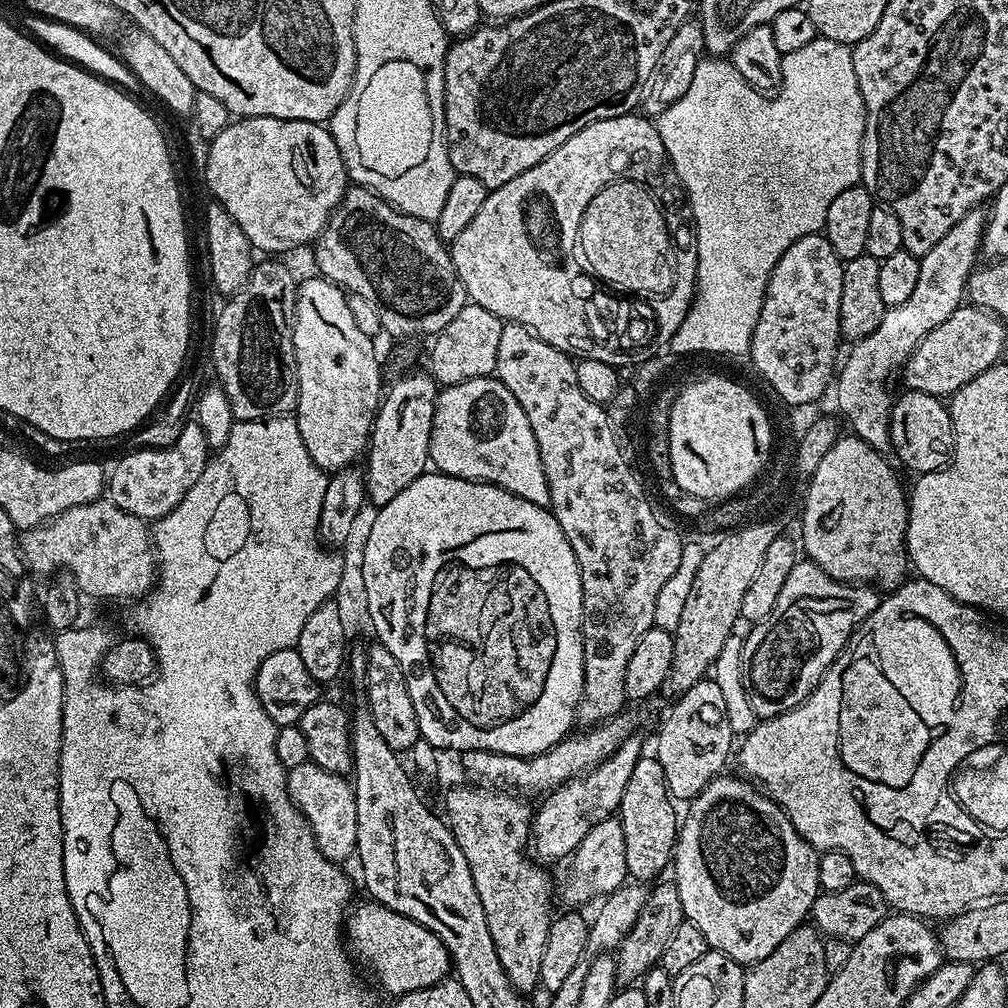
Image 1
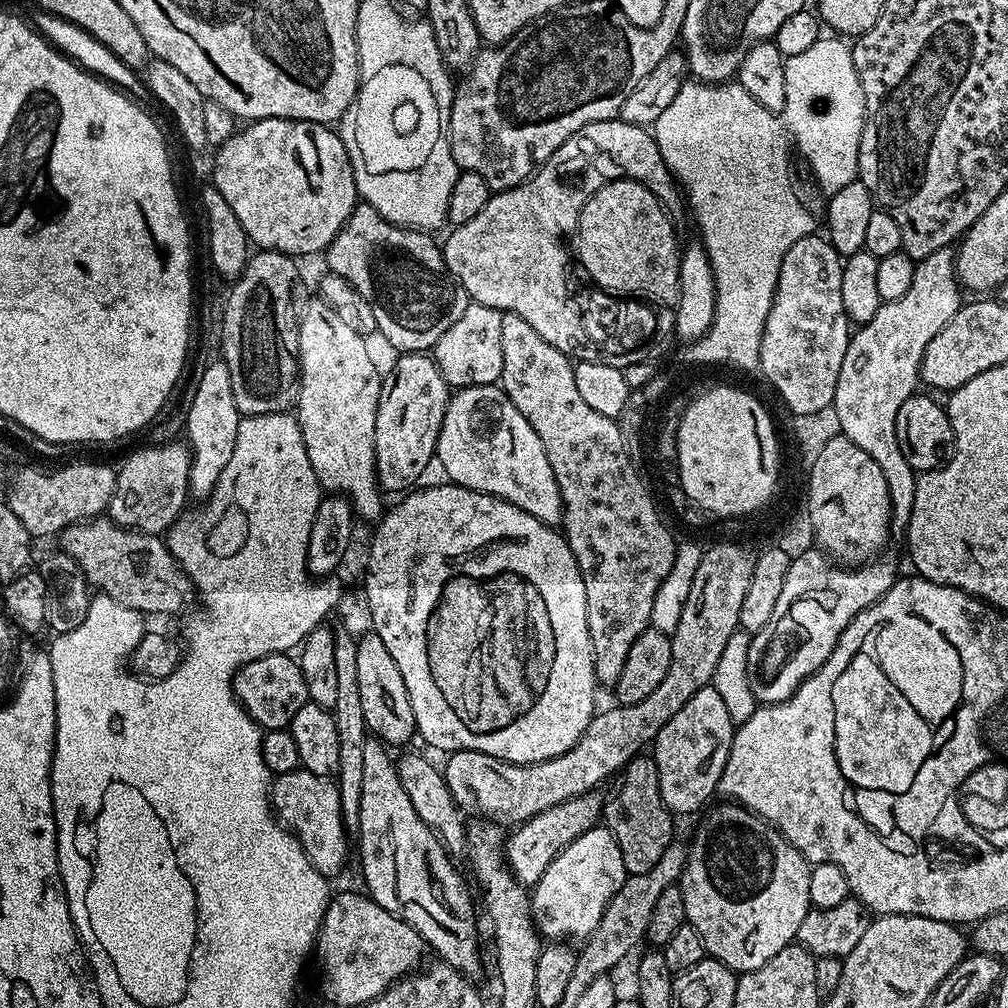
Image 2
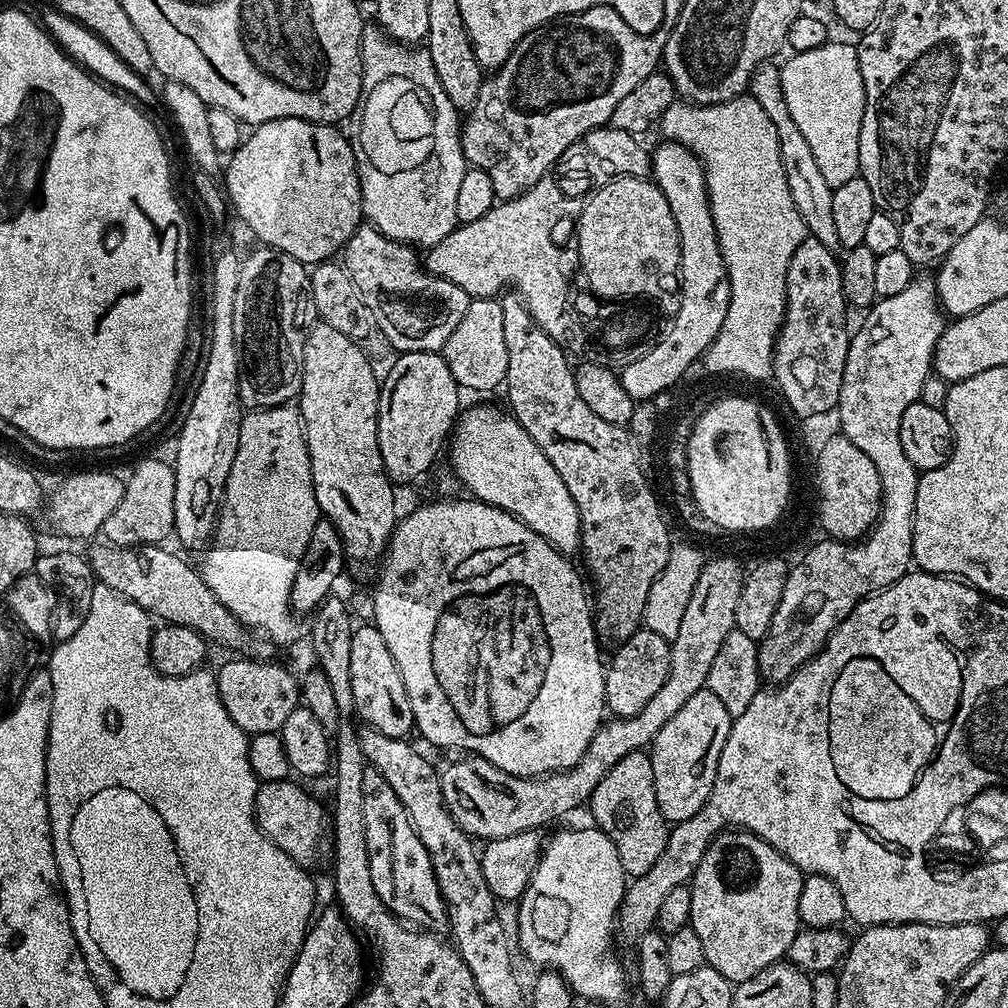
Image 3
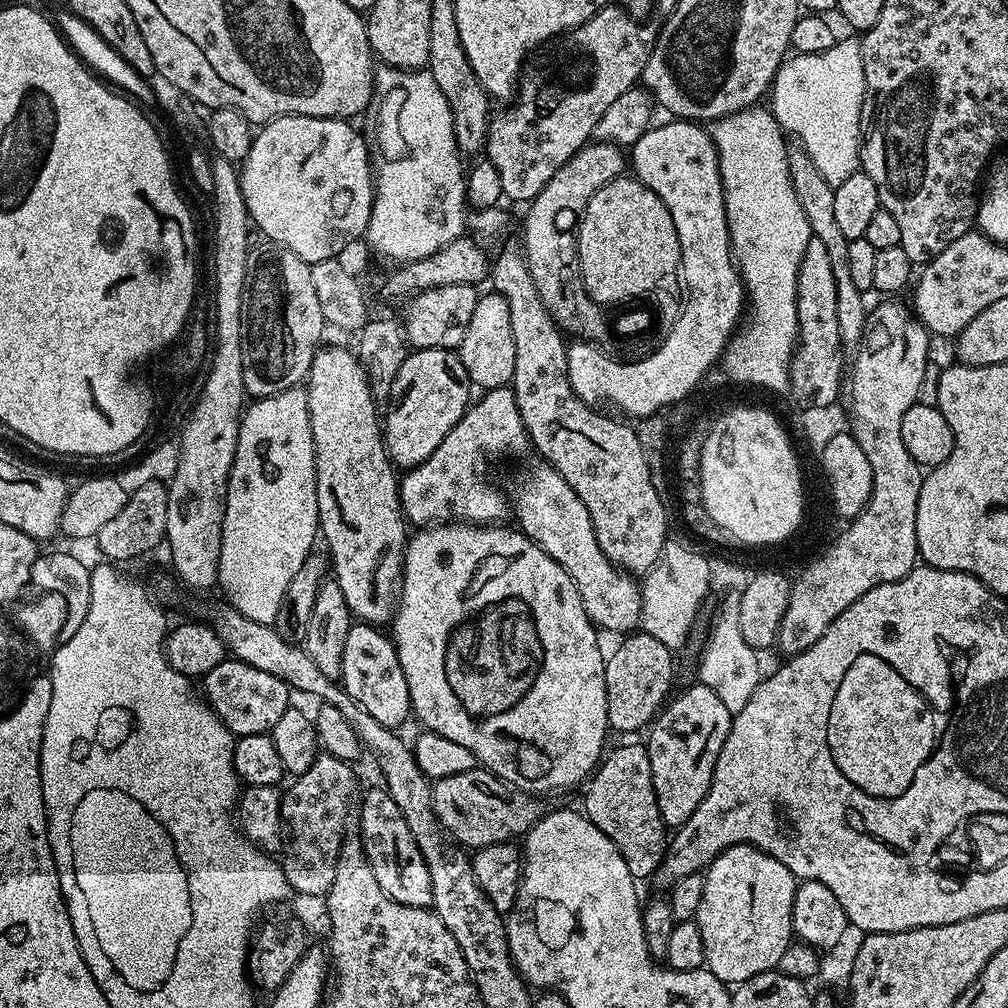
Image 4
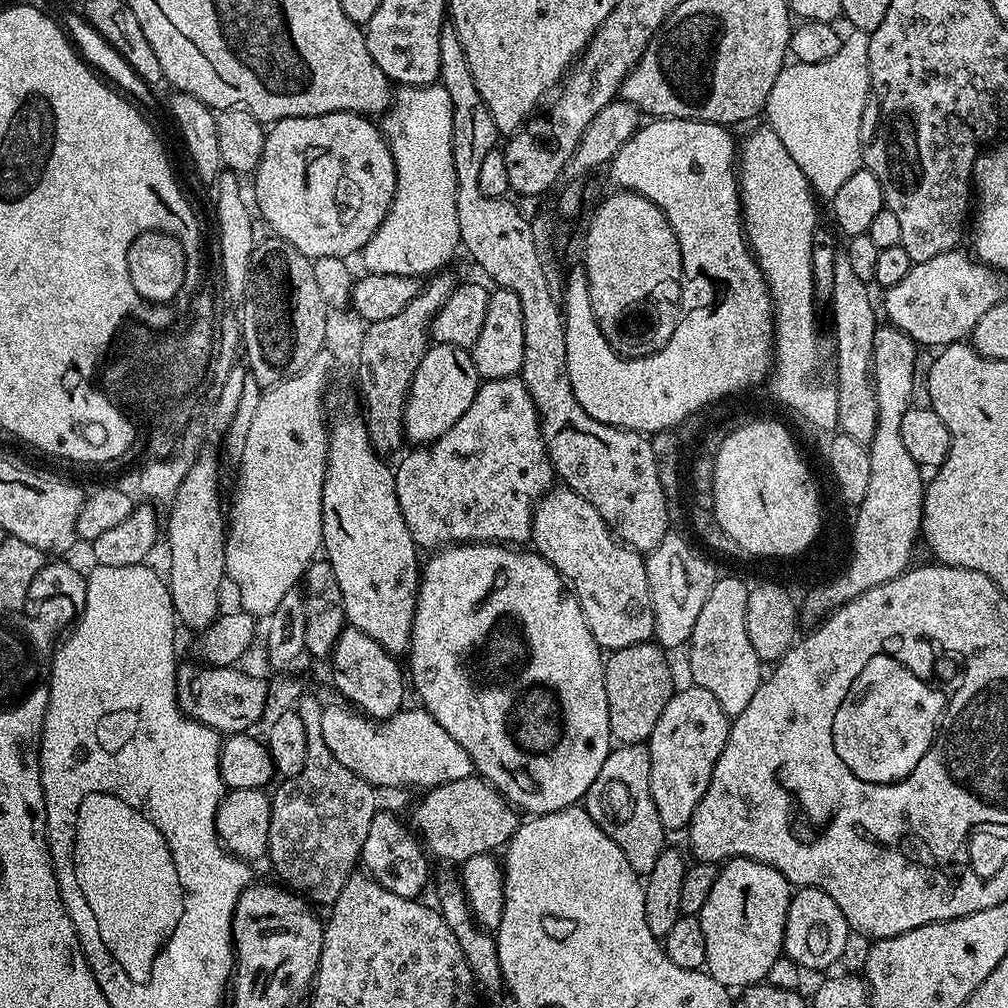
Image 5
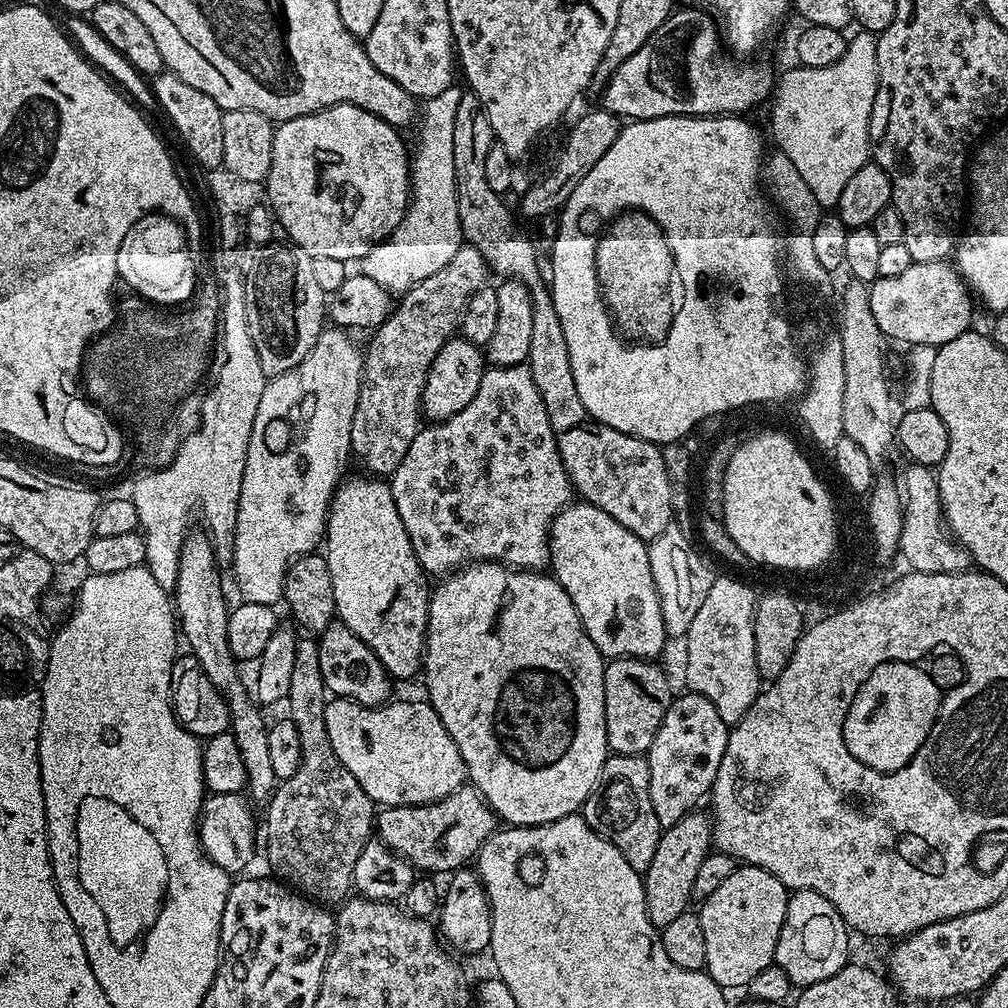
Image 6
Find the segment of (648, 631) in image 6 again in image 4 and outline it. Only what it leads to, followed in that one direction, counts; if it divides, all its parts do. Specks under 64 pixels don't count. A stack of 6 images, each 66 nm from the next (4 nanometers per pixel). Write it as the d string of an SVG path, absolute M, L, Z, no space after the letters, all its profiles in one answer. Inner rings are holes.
M535 462L512 484L510 508L519 531L546 550L562 570L582 598L584 615L592 619L597 629L631 634L640 628L640 590L629 573L610 563L598 546L594 534L594 522L590 522L590 510L582 506L582 498L570 490L566 478L558 474L546 462Z

